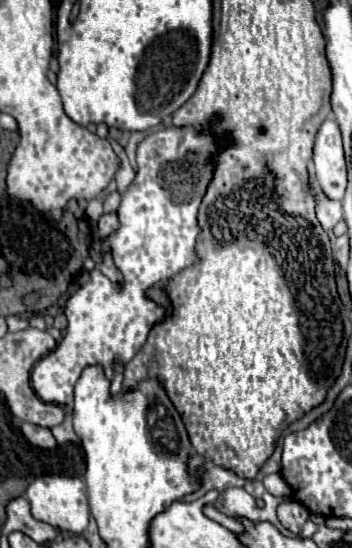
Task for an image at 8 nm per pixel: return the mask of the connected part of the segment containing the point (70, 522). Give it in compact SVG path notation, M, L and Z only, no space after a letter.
M41 476L35 478L27 492L27 500L31 502L31 514L37 520L49 522L57 526L61 532L83 532L89 524L89 504L85 494L85 484L77 476Z

